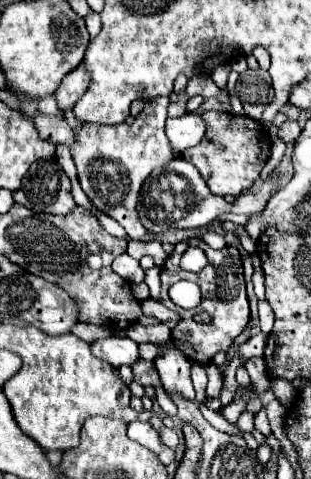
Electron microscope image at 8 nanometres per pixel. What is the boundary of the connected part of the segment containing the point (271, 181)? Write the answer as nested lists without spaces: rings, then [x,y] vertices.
[[[176,157],[176,159],[172,159],[172,171],[158,169],[146,177],[146,181],[140,189],[140,195],[138,195],[136,211],[138,211],[140,223],[150,233],[164,233],[170,229],[198,229],[198,227],[212,223],[216,217],[227,213],[252,215],[256,211],[262,211],[267,205],[268,197],[272,196],[277,186],[275,175],[278,176],[276,169],[269,174],[261,186],[251,187],[246,195],[240,195],[233,203],[229,203],[224,197],[212,195],[208,191],[204,179],[200,177],[200,173],[196,171],[194,165],[190,165],[182,157]]]

